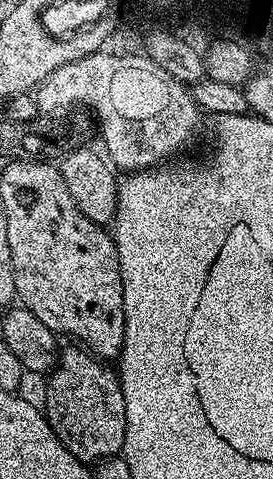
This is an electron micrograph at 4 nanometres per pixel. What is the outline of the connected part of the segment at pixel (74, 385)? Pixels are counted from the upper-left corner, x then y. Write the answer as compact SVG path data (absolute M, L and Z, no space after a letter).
M78 346L70 348L58 357L56 367L49 373L50 381L46 384L46 404L44 411L46 421L52 430L64 442L64 446L77 460L83 462L101 462L110 457L117 457L124 446L126 433L126 411L124 410L124 394L122 381L113 367L107 366L97 356L83 350Z

